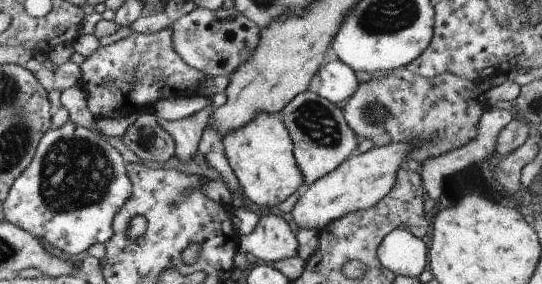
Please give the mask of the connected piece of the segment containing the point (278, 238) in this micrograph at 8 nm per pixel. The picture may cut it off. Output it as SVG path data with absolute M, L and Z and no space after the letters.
M274 210L260 215L251 233L239 238L238 252L249 252L249 255L263 263L275 263L293 257L295 251L295 234Z

